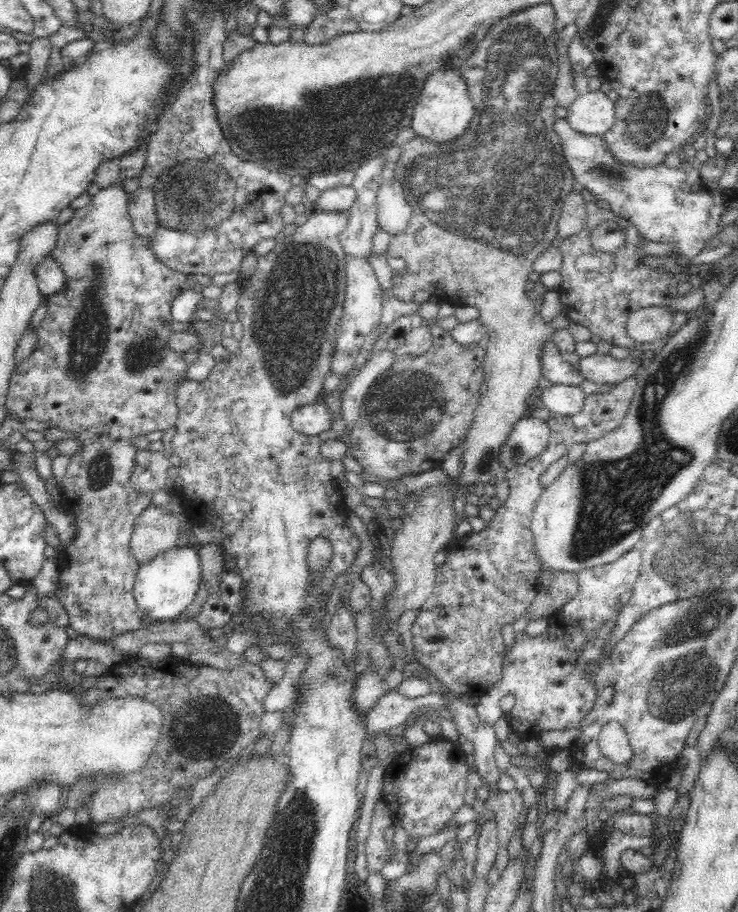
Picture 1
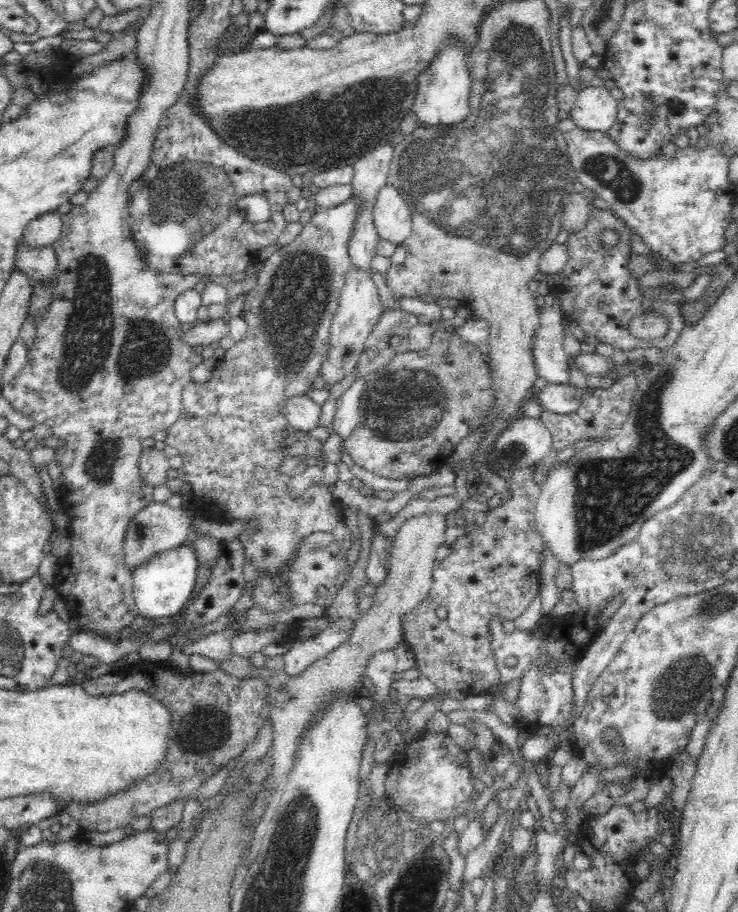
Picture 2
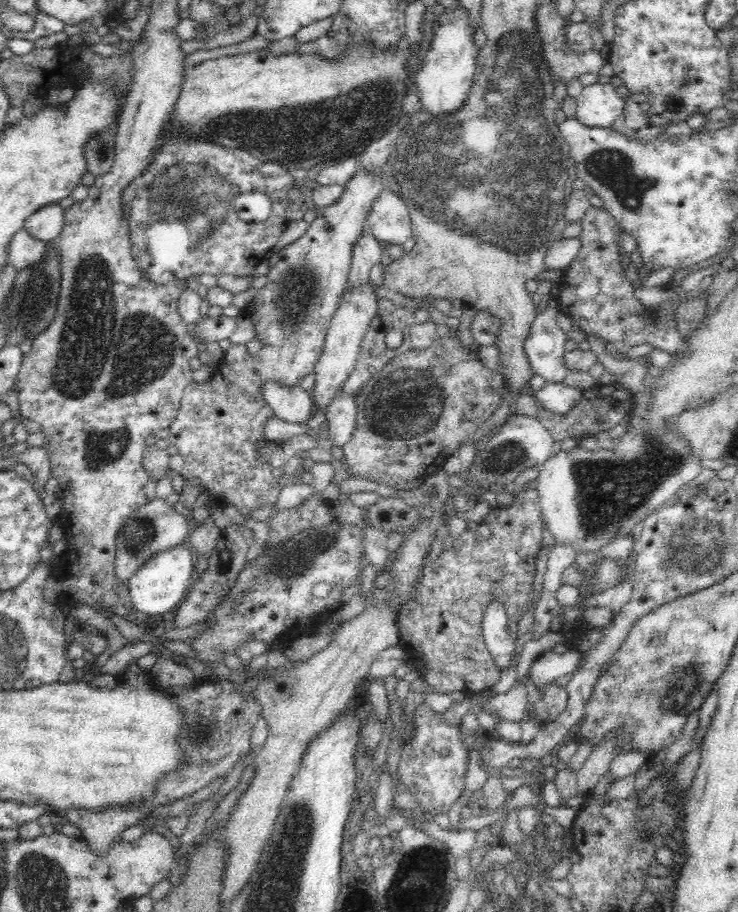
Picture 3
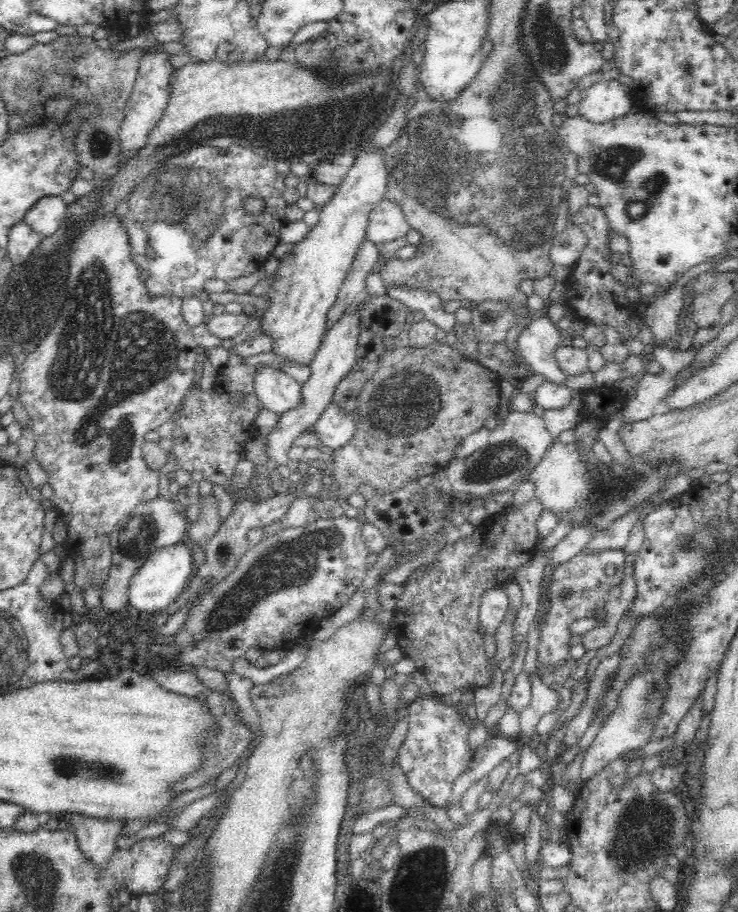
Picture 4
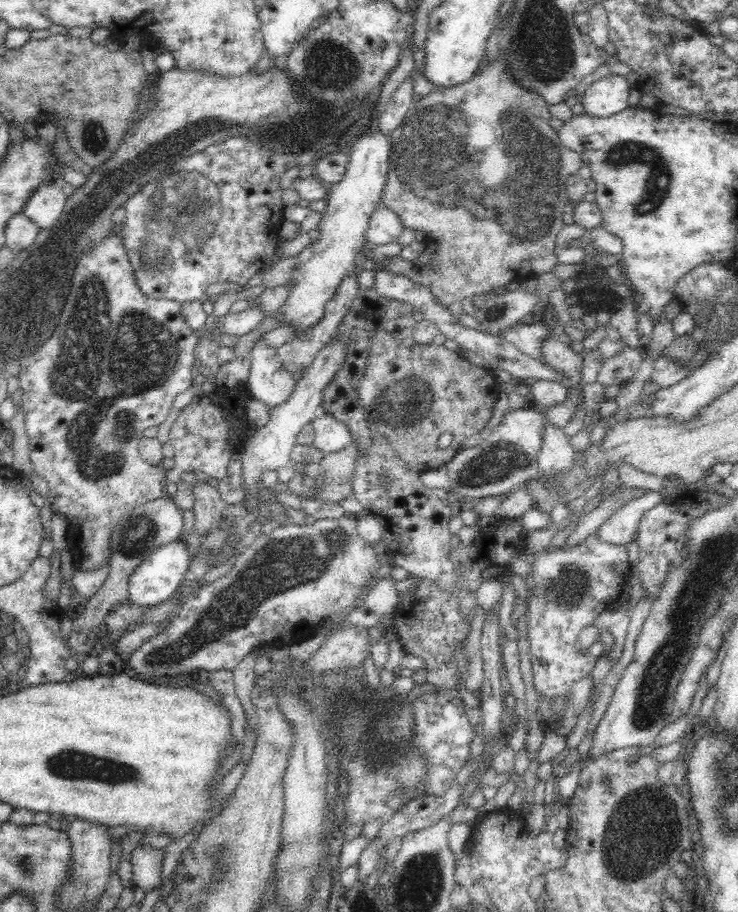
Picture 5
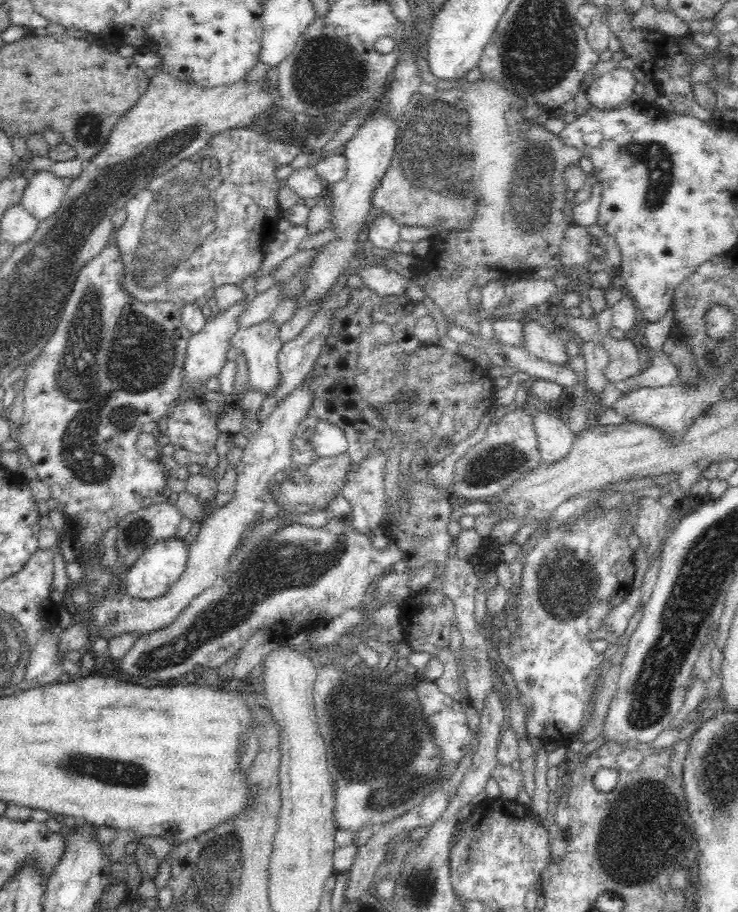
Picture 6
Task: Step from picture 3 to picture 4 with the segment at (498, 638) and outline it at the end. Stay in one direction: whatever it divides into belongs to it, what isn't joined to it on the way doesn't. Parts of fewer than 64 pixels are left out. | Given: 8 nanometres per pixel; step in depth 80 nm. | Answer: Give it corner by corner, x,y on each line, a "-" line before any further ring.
502,586
488,588
480,594
479,621
484,634
494,634
508,610
508,597

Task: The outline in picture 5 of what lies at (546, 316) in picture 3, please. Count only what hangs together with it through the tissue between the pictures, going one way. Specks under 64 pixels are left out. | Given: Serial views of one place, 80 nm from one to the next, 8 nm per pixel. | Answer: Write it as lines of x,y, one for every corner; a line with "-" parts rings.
545,318
545,322
540,320
530,324
518,322
516,325
508,326
506,330
500,330
498,336
517,346
522,352
526,352
528,356
533,356
536,360
539,360
542,359
540,340
544,336
549,336
548,328
543,323
547,323
547,318

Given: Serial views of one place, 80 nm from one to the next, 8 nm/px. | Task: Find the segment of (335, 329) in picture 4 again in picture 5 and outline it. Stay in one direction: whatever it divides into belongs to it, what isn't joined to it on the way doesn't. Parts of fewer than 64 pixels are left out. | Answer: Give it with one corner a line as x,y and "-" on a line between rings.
332,337
330,342
318,352
317,357
307,368
306,372
297,380
292,394
278,406
272,407
269,412
269,419
264,426
258,428
253,436
249,436
244,445
244,454
241,456
241,487
244,497
240,501
246,511
251,513
258,507
262,507
260,500
262,492
262,476
267,470
277,471
283,466
293,465
291,453
297,444
296,437
300,428
308,422
313,422
316,408
322,404
322,388
326,382
332,380
332,374
338,372
338,368
344,364
344,352
346,352
346,341
342,337

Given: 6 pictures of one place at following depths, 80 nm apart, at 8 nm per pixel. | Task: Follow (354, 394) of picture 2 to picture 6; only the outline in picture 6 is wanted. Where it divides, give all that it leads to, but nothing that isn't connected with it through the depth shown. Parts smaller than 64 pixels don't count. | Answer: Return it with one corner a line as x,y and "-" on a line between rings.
324,420
317,422
310,438
310,445
317,458
340,456
340,454
346,454
348,449
344,431

